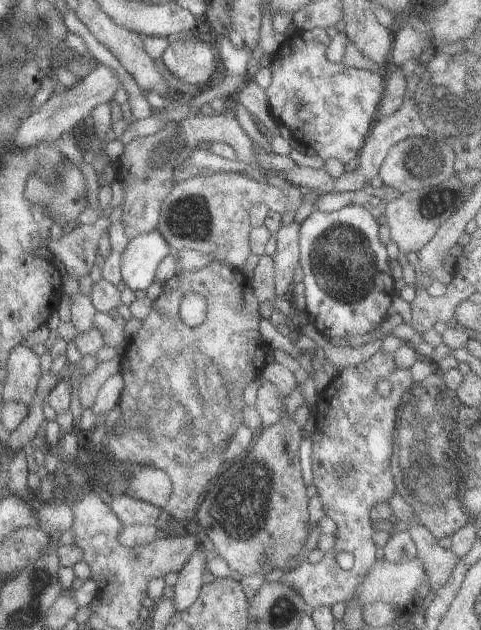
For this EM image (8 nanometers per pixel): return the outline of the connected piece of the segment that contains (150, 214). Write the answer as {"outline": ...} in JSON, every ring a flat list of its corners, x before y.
{"outline":[[214,112,211,115,188,115,179,122,165,122,160,130,148,136,133,138,123,146,122,154,116,161,116,177,123,192,118,208,128,241,157,228,160,203,173,185,173,170,188,158,200,142,228,144,234,150,238,161,258,167,253,162,253,144,232,114]]}

